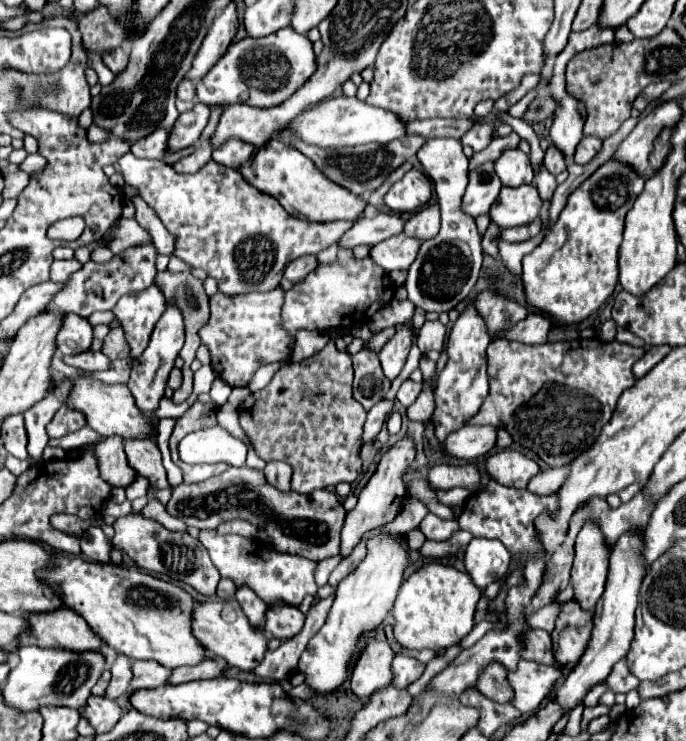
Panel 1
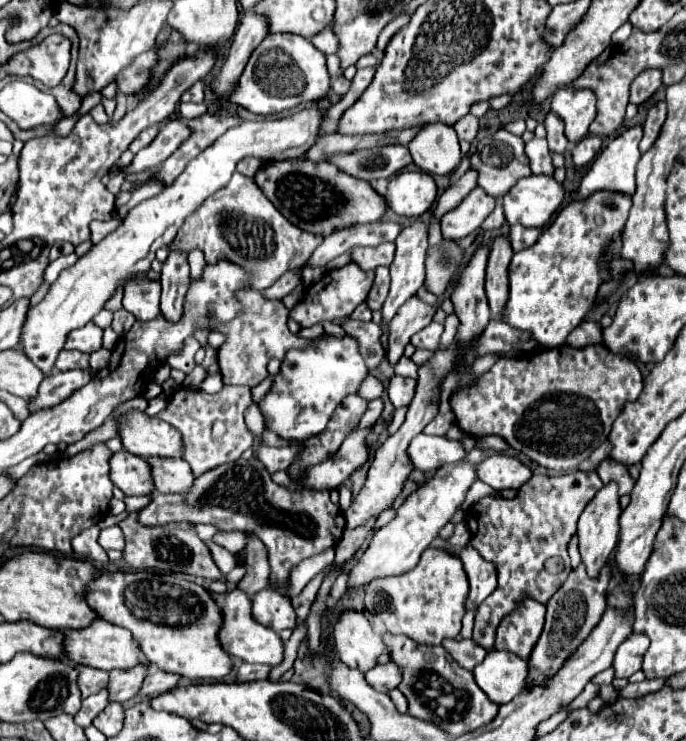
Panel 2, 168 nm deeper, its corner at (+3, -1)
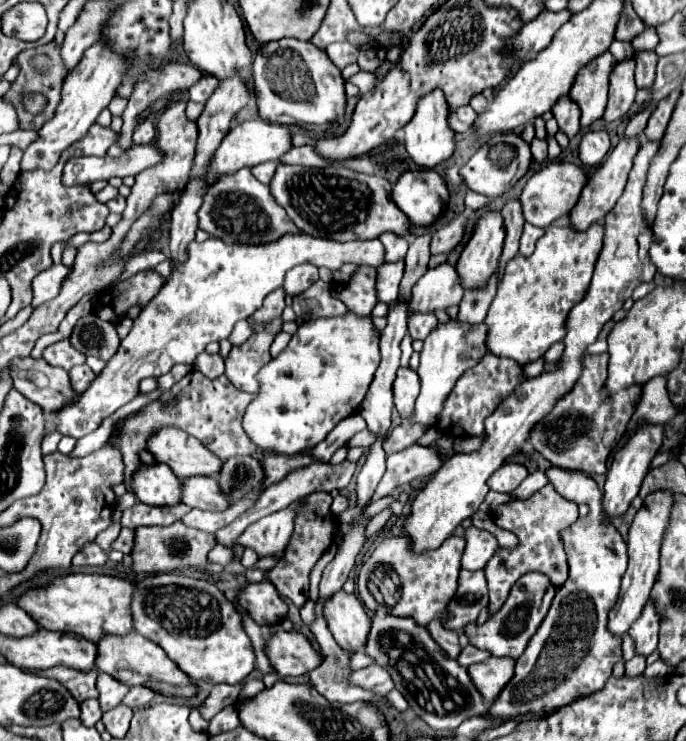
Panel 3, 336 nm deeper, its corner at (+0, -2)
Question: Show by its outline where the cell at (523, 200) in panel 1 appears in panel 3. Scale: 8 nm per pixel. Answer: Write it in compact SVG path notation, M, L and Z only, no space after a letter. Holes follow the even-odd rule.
M548 163L548 165L544 165L538 173L534 173L530 177L530 181L526 183L526 187L520 195L524 221L528 221L536 227L542 227L542 229L550 227L554 221L558 221L560 217L566 217L572 211L584 185L586 185L586 175L580 167L576 167L572 163Z

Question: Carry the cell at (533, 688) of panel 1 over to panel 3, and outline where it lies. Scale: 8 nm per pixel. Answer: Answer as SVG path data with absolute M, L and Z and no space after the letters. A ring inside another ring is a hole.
M488 657L486 661L468 667L468 673L476 689L484 695L486 703L492 703L492 699L496 699L496 695L500 695L500 691L506 687L508 679L512 679L514 665L516 665L514 659Z

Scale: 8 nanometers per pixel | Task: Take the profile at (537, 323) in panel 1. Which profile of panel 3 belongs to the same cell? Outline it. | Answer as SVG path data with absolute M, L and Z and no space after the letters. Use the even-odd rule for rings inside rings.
M450 321L450 323L440 325L438 329L434 329L424 339L424 347L422 347L422 353L420 353L420 367L418 367L418 377L420 377L422 389L420 389L420 395L416 399L414 413L408 419L402 419L402 423L396 429L392 429L388 439L384 439L386 455L392 455L392 453L402 451L404 447L416 443L424 435L424 431L438 421L444 399L450 395L458 377L464 371L472 369L488 353L486 333L488 333L488 327L484 323L464 325L464 323Z

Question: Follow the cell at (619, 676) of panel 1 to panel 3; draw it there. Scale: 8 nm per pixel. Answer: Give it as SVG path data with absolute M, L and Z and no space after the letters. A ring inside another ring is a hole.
M648 601L640 619L630 627L630 637L634 641L634 653L636 655L648 657L656 651L656 645L658 645L658 615L656 615L652 601Z

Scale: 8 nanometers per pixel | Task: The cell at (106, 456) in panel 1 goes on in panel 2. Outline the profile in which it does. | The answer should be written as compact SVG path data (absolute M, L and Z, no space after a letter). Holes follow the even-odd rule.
M127 450L113 454L111 480L125 496L153 496L155 492L149 462Z

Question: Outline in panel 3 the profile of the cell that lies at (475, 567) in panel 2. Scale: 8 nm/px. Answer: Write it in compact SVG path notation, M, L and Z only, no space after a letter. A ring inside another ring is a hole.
M462 569L460 587L448 605L452 619L444 621L444 627L460 631L468 623L474 623L484 607L488 607L488 583L484 571Z

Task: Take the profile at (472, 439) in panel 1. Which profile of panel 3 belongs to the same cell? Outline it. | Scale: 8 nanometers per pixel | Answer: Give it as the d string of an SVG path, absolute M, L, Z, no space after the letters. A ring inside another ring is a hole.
M410 445L386 461L386 473L376 489L376 499L390 495L396 487L406 485L420 477L430 477L442 467L442 457L432 447Z

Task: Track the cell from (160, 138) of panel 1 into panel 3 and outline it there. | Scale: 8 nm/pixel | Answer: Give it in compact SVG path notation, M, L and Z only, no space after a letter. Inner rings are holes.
M144 121L140 123L140 127L134 129L134 145L146 145L146 143L152 143L156 139L156 129L154 129L154 123L152 121Z

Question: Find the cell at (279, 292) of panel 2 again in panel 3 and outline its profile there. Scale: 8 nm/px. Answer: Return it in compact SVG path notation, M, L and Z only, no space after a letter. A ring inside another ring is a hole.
M282 287L276 289L276 291L272 291L272 293L264 299L264 305L252 315L252 319L266 323L266 321L270 321L270 319L280 317L282 311L284 311L284 307L286 307L286 305L284 305L284 297L286 297L286 293L284 293Z

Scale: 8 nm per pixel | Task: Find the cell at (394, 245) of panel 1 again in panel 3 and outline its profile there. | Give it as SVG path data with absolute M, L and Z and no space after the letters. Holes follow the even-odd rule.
M284 235L266 245L226 245L210 237L204 243L190 243L188 261L172 267L172 275L160 293L140 311L132 331L120 343L116 355L108 361L104 371L96 375L92 387L80 393L76 403L60 407L46 419L46 435L58 431L66 437L80 439L96 431L106 417L122 405L138 397L140 381L146 377L160 377L176 363L192 365L194 359L212 341L228 339L240 319L248 319L264 301L264 297L282 287L284 275L302 263L316 267L340 269L346 263L378 267L386 263L384 245L378 239L336 243L330 239L310 235Z

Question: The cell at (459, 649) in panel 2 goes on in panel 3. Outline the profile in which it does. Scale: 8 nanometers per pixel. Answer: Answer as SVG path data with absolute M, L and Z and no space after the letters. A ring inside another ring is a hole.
M432 621L432 623L428 625L428 631L430 631L430 635L434 637L434 641L436 641L452 659L456 659L456 657L460 655L462 647L460 647L460 643L458 643L458 633L456 633L454 629L446 629L440 621Z

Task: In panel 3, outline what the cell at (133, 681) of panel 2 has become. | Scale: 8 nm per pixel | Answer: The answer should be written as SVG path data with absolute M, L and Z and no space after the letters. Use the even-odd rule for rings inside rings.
M100 673L100 675L98 675L96 687L98 687L98 691L100 691L100 697L98 697L98 699L100 699L102 711L108 711L108 709L120 705L122 699L126 697L126 693L130 691L130 687L126 687L124 683L112 679L112 677L106 675L106 673Z

